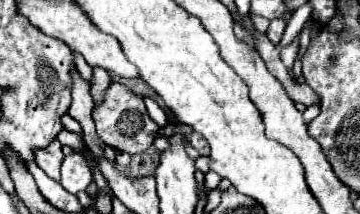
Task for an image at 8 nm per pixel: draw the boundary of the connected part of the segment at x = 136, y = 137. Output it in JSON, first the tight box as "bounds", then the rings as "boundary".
{"bounds":[93,84,159,154],"boundary":[[[111,84],[111,88],[105,94],[105,102],[101,106],[95,106],[93,120],[97,126],[99,138],[107,146],[111,146],[119,152],[127,152],[127,154],[145,152],[153,144],[153,140],[157,138],[157,130],[159,130],[159,126],[149,118],[143,98],[133,94],[123,84]]]}

